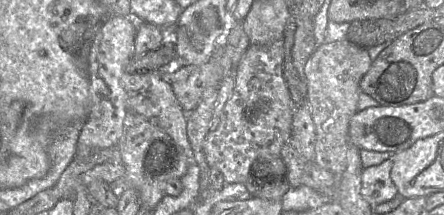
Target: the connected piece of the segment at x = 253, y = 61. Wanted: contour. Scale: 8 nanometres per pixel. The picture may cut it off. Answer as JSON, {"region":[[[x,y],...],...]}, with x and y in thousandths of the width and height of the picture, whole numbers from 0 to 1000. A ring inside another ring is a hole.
{"region":[[[637,186],[604,214],[563,209],[543,274],[529,344],[527,419],[502,507],[493,581],[482,609],[471,609],[459,660],[459,712],[468,772],[493,791],[509,851],[552,860],[570,758],[581,740],[631,735],[637,679],[655,642],[667,484],[658,465],[640,358],[637,293]]]}

